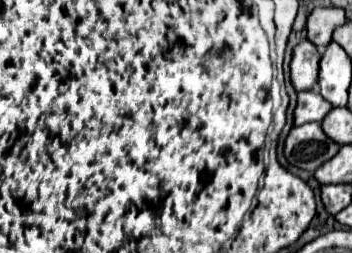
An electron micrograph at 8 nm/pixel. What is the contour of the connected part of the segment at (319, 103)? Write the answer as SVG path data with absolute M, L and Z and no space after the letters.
M308 89L298 93L298 105L294 109L294 125L310 123L310 121L322 121L332 105L320 95L318 89Z

